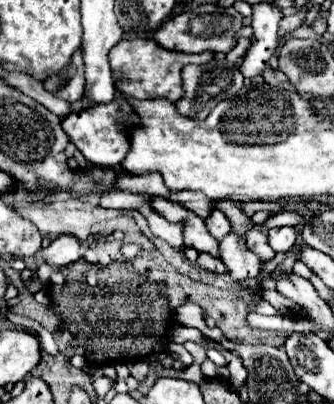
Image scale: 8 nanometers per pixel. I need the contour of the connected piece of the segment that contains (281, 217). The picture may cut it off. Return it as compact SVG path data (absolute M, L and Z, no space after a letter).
M280 211L276 215L272 215L266 221L266 227L280 227L280 225L300 225L304 221L304 217L298 211Z

